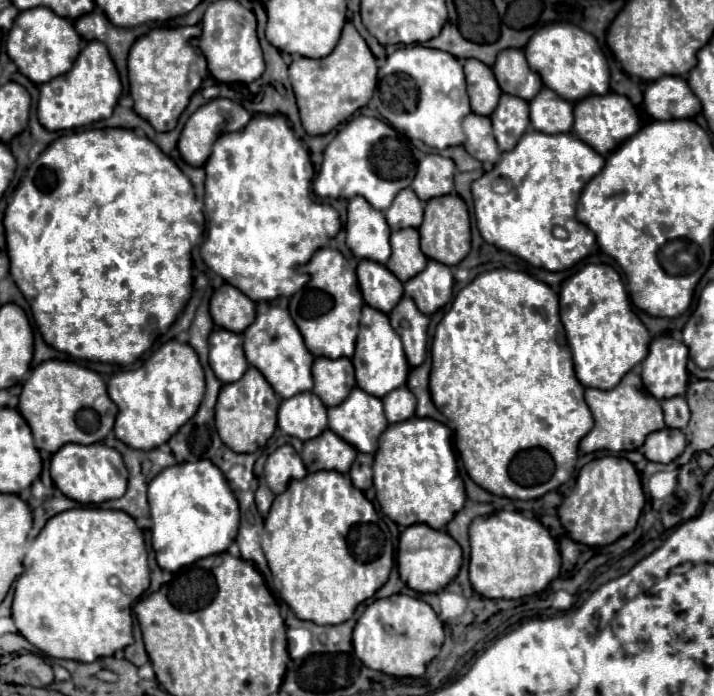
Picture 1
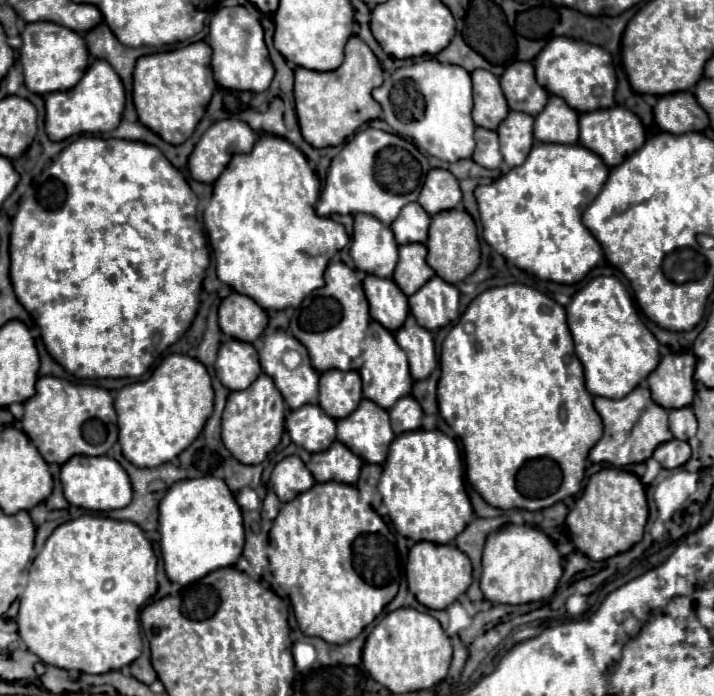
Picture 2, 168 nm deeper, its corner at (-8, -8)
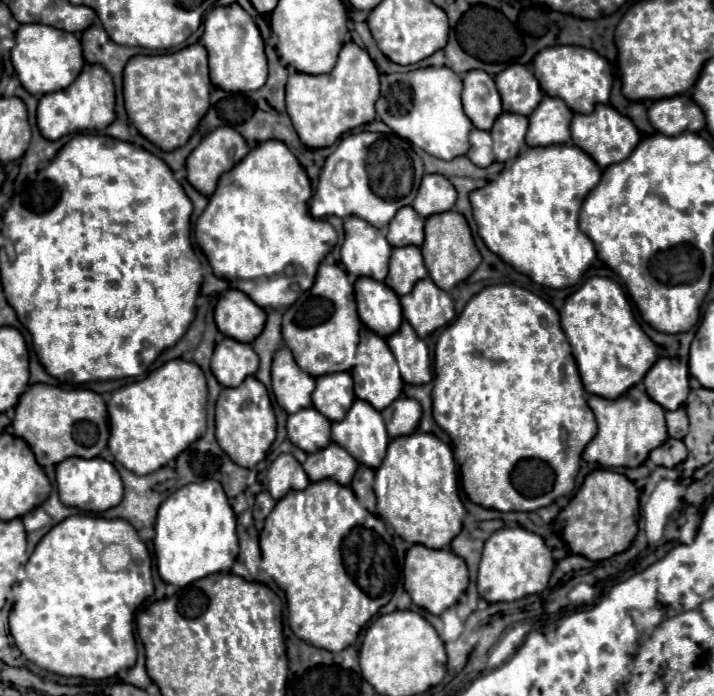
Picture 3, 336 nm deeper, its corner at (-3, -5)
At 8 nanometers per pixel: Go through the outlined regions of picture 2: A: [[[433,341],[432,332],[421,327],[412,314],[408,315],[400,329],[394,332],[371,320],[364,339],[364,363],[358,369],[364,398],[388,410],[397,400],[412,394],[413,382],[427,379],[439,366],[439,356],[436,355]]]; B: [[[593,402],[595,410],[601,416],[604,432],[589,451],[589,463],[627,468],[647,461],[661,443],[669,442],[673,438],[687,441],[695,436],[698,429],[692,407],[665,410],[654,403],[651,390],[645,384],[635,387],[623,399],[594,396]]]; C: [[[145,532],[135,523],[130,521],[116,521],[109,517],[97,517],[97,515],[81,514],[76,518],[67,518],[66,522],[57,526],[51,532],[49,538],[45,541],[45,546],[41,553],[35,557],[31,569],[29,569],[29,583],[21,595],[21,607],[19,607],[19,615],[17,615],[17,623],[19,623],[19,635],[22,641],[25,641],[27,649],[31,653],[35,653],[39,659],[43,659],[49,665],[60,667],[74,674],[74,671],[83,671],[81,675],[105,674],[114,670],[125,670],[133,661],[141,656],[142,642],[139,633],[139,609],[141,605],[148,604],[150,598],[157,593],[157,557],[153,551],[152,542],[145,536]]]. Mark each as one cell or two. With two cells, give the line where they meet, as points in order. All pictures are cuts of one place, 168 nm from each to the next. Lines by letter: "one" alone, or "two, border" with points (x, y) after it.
A: two, border (394, 332), (393, 336), (407, 357), (409, 373), (414, 380)
B: two, border (668, 410), (668, 429), (674, 437)
C: one

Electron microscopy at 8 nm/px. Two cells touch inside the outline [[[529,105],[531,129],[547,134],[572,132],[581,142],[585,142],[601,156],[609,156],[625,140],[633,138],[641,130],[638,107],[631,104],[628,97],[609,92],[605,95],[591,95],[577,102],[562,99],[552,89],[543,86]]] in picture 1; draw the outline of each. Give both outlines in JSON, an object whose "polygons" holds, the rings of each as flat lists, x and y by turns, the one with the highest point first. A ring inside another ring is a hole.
{"polygons":[[[543,86,529,105,531,129,547,134,570,133,574,124,574,104]],[[609,92,605,95,591,95,574,102,574,124,572,133,592,147,601,156,609,156,625,140,633,138,641,130,638,107,631,104,628,97]]]}

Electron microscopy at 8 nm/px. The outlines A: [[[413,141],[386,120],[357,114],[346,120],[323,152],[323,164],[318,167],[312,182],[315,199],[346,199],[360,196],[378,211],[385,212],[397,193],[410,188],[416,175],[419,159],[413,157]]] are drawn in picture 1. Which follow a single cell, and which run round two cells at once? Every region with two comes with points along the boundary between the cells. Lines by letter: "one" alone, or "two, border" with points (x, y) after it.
A: one

